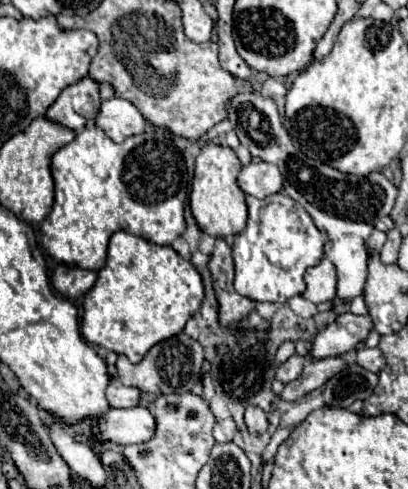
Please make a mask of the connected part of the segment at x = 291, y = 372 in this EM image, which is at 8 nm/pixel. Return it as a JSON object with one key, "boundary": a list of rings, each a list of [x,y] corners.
{"boundary":[[[291,355],[285,363],[279,365],[279,369],[277,369],[277,379],[283,381],[283,383],[295,381],[295,379],[301,375],[301,371],[303,371],[303,363],[305,363],[305,359],[303,359],[301,355]]]}

